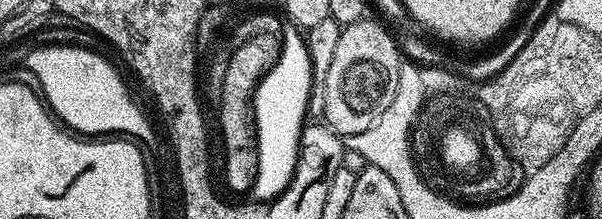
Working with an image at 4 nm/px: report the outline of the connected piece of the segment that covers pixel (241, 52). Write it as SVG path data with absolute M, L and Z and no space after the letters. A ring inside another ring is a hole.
M256 35L229 54L222 86L218 89L218 129L226 152L226 185L234 193L249 194L258 174L258 125L254 122L254 92L280 59L281 40L272 35Z

